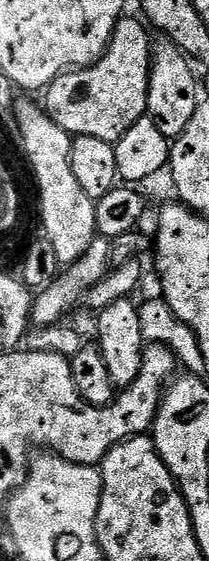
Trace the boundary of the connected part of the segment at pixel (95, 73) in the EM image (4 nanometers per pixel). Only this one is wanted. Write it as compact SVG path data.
M120 19L105 54L98 62L90 68L62 72L45 89L47 115L53 122L57 122L57 126L61 126L61 130L71 133L72 137L101 138L116 145L125 130L133 126L133 122L148 115L147 95L153 39L151 40L150 34L147 33L148 25L142 19L127 19Z

